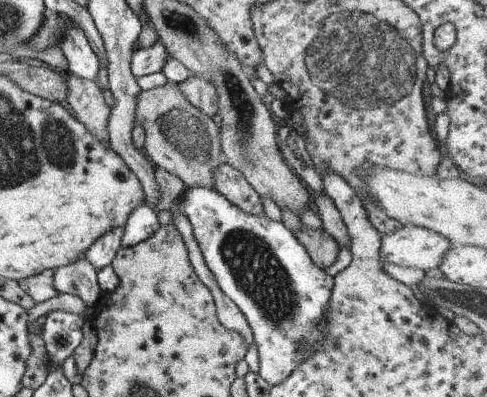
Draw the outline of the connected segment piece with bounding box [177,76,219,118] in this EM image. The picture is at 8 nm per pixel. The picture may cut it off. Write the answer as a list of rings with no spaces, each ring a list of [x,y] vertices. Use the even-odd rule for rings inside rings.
[[[190,76],[177,86],[184,97],[206,116],[212,118],[219,112],[218,96],[209,79]]]

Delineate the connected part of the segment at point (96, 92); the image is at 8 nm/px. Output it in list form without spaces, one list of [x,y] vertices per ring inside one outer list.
[[[69,76],[64,103],[71,114],[104,146],[111,148],[108,119],[112,108],[106,104],[97,80]]]

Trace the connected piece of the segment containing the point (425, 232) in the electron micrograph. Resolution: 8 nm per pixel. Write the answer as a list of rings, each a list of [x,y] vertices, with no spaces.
[[[414,225],[403,226],[394,234],[382,236],[380,255],[384,262],[398,266],[420,268],[424,272],[439,268],[442,258],[453,243],[430,229]]]

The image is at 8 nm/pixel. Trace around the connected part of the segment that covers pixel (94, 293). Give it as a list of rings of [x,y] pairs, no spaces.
[[[85,256],[58,267],[53,272],[53,288],[58,293],[76,295],[86,305],[98,306],[102,290],[97,282],[97,271]]]

